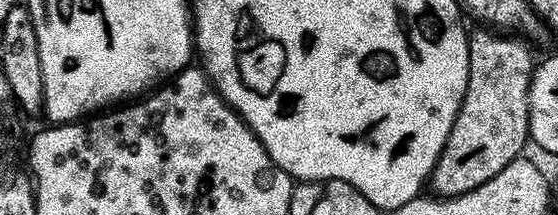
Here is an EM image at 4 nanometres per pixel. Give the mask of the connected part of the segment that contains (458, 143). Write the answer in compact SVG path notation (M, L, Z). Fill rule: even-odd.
M490 29L469 32L470 62L466 69L466 92L464 101L452 121L452 133L444 141L444 149L429 177L428 187L435 196L451 199L472 189L480 189L484 181L492 181L504 165L519 158L528 147L530 139L530 79L534 76L536 58L530 52L531 44L522 37L511 37L506 33L495 33Z

